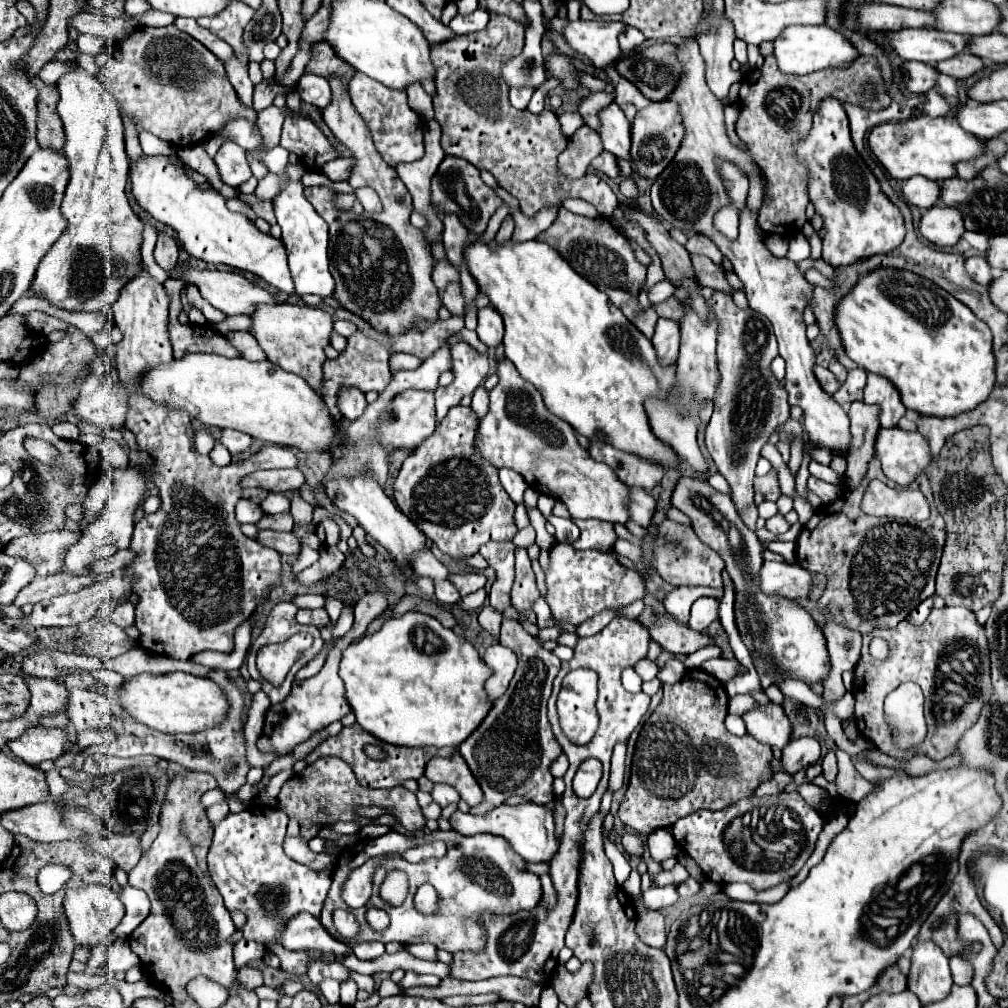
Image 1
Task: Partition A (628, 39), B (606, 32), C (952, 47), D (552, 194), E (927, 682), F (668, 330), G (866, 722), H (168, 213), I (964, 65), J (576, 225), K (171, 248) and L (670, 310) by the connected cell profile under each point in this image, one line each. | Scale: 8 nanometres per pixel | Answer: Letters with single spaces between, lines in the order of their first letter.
A
B
C
D
E G
F
H
I
J
K
L

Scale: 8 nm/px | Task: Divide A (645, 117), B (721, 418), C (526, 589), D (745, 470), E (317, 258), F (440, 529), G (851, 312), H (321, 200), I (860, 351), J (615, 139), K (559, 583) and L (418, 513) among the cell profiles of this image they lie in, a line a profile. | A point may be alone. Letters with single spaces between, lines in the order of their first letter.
A
B D
C
E
F L
G I
H
J
K

